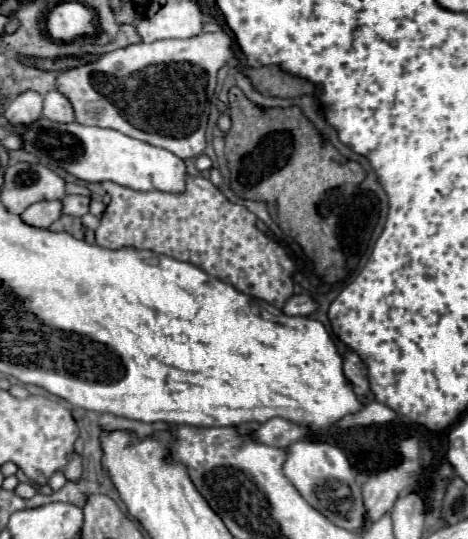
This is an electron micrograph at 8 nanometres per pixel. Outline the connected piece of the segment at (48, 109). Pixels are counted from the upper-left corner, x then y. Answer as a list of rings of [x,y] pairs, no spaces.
[[[50,91],[44,97],[44,117],[50,121],[56,121],[56,123],[72,123],[74,121],[74,109],[62,93]]]

